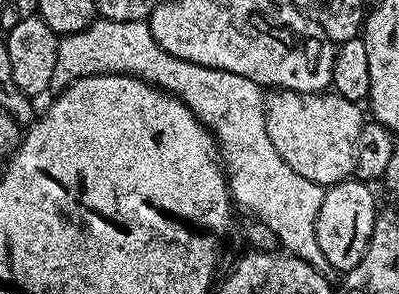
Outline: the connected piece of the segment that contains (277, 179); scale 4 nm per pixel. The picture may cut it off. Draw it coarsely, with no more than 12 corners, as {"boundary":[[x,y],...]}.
{"boundary":[[97,18],[56,48],[61,80],[134,75],[216,139],[233,204],[329,270],[325,188],[282,161],[266,95],[166,53],[143,19]]}

